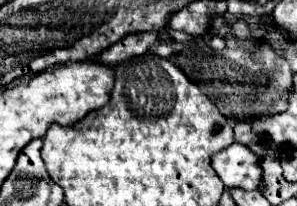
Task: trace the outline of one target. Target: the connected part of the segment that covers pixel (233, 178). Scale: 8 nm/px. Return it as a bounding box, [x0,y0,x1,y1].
[212,142,262,190]

